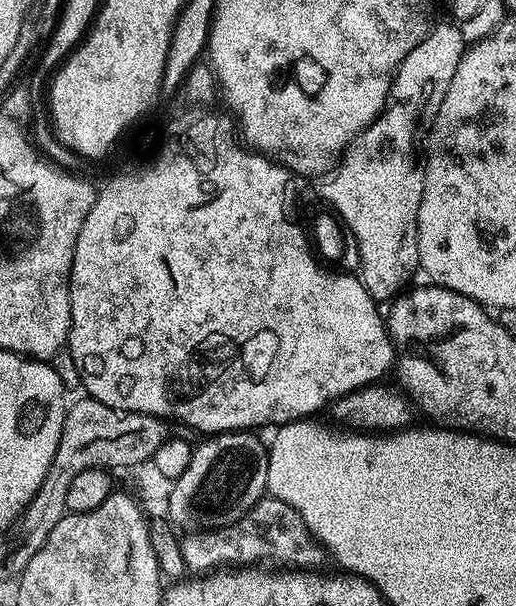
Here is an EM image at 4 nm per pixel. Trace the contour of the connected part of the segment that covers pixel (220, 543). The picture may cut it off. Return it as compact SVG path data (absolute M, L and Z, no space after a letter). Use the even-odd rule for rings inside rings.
M270 495L261 499L240 522L229 528L186 535L181 540L181 549L186 569L193 574L213 574L228 569L228 564L257 566L260 560L285 570L317 570L327 557L321 541L314 536L300 514L287 502Z

